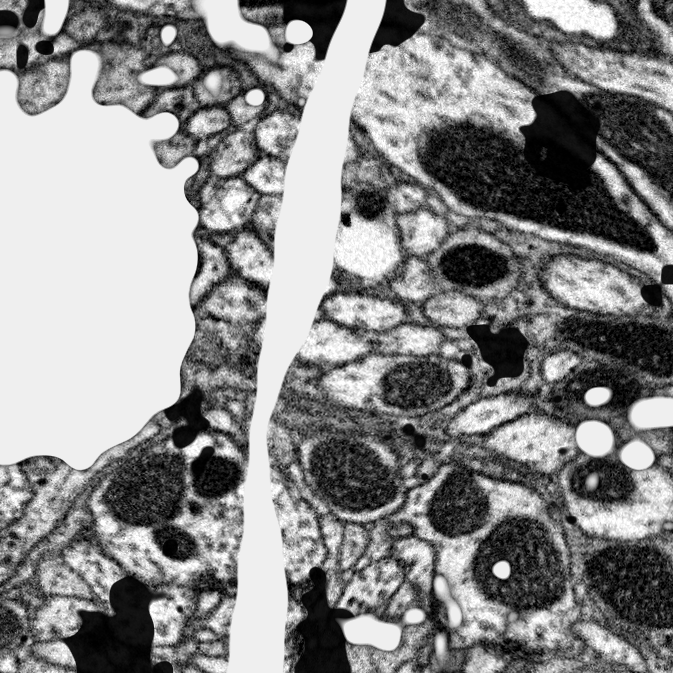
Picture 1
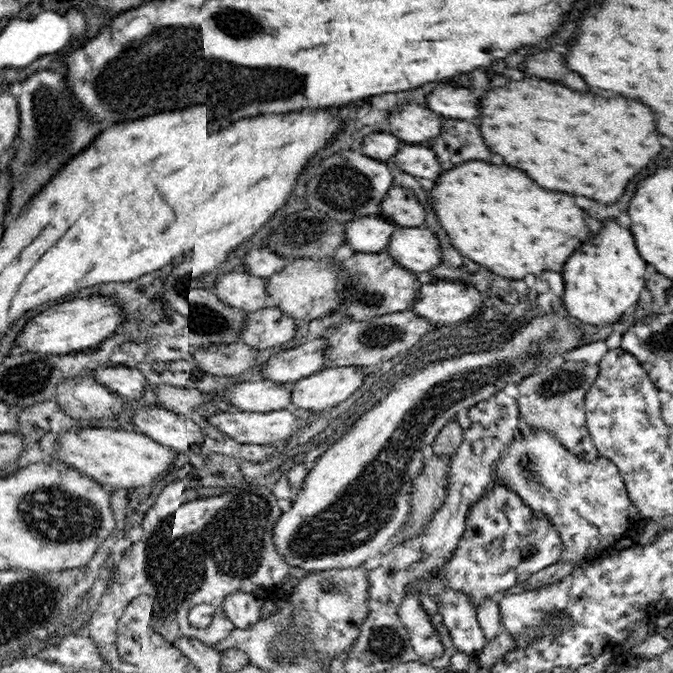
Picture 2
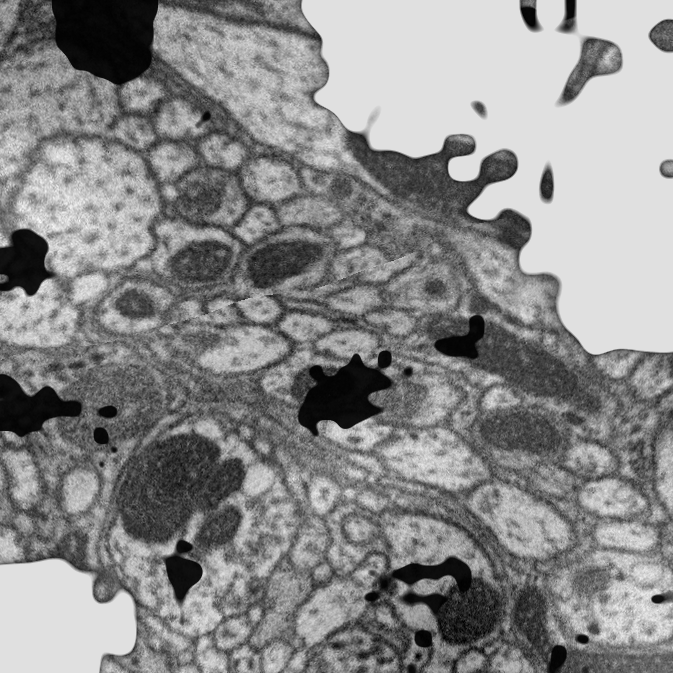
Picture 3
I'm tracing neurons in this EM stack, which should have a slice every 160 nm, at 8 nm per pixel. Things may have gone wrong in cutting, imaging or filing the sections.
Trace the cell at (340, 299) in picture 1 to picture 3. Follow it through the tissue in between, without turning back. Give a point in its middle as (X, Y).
(304, 328)

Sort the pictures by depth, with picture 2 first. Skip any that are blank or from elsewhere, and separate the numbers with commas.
2, 1, 3

